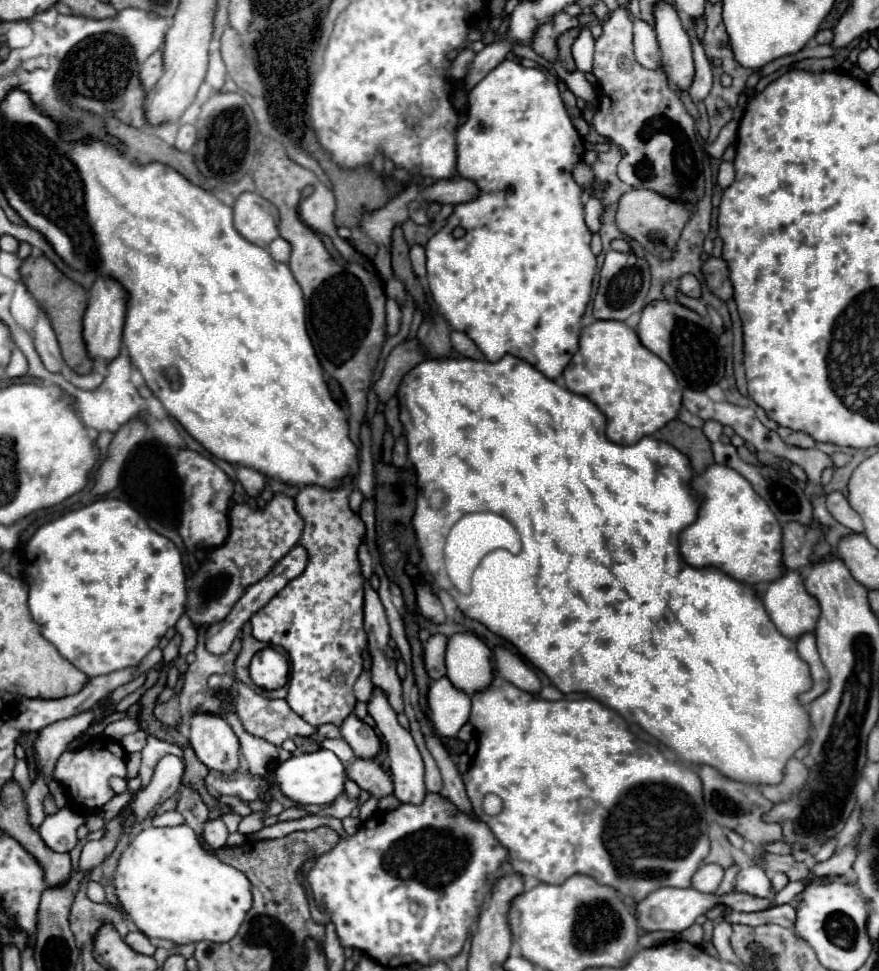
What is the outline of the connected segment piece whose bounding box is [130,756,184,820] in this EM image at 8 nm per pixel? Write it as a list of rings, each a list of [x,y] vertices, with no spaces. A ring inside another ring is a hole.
[[[164,756],[152,776],[152,782],[142,788],[136,800],[130,804],[130,810],[138,816],[138,820],[146,820],[156,816],[158,806],[176,794],[184,774],[184,762],[178,756]]]

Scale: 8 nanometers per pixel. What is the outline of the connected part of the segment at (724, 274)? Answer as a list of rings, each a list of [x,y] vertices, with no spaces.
[[[708,258],[704,264],[702,264],[702,276],[706,280],[706,286],[708,290],[718,296],[720,300],[730,300],[734,290],[732,290],[732,284],[728,280],[728,266],[722,258]]]

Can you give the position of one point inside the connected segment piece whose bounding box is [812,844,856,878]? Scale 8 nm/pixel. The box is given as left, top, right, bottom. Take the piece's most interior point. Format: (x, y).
(841, 863)

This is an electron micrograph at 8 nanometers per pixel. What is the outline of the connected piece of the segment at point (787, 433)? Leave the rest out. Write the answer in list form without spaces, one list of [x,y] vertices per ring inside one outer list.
[[[778,428],[778,436],[782,436],[782,440],[790,446],[798,446],[798,448],[814,448],[816,442],[804,434],[804,432],[796,432],[796,430],[790,430],[790,428]]]

